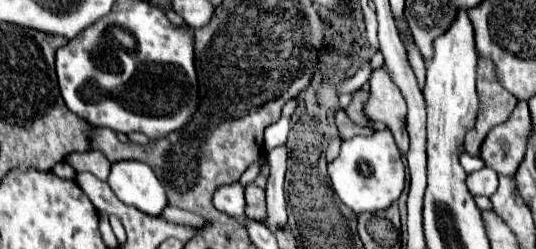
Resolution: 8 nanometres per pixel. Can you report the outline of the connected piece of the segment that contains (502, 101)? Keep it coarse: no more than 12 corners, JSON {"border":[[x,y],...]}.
{"border":[[489,59],[477,63],[477,123],[465,151],[479,157],[489,129],[505,121],[517,97],[497,83]]}

